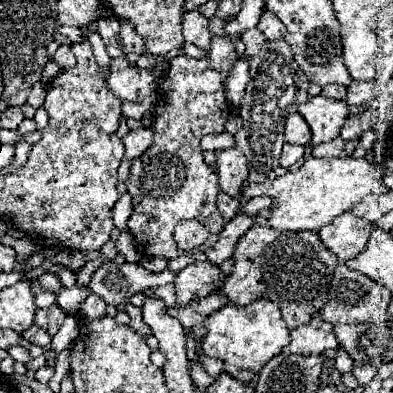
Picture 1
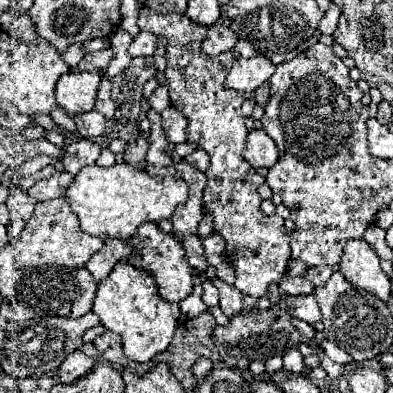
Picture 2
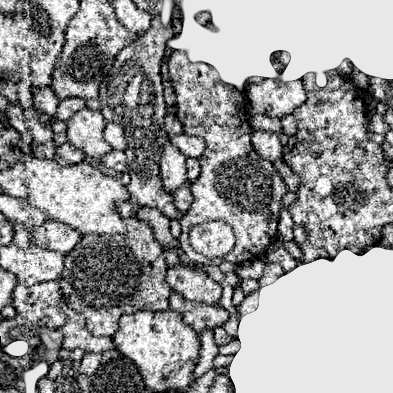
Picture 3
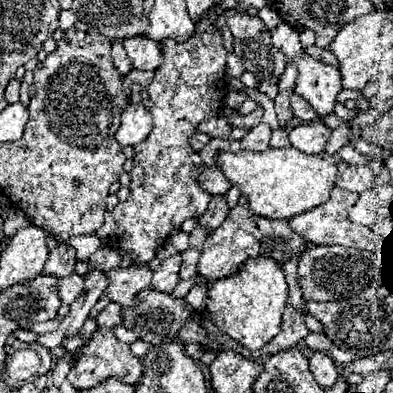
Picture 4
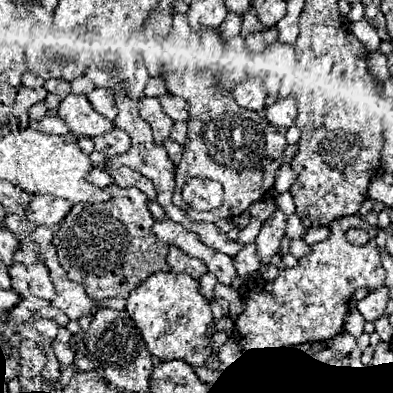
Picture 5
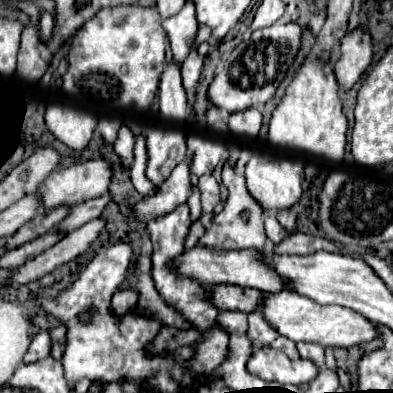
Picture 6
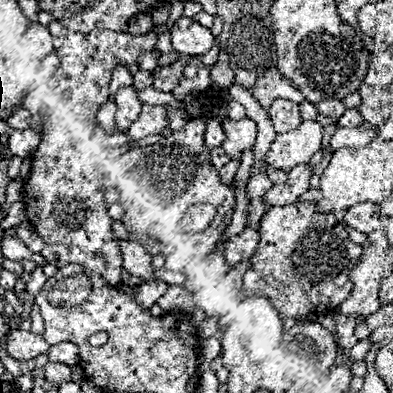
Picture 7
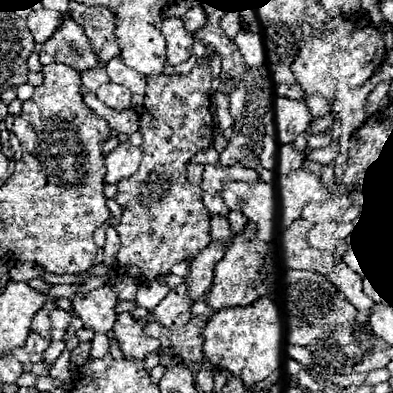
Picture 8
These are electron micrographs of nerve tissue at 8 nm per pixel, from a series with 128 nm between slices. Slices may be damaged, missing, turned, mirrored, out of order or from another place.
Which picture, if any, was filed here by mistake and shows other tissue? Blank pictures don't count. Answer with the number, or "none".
6

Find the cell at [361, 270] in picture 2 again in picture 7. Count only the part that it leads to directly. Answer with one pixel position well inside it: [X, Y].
[22, 345]

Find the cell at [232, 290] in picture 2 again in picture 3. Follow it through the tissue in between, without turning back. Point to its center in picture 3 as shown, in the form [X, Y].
[194, 286]

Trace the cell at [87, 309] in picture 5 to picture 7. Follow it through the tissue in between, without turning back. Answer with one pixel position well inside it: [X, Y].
[379, 257]

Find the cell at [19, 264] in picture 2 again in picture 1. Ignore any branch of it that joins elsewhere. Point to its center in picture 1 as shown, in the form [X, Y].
[346, 238]

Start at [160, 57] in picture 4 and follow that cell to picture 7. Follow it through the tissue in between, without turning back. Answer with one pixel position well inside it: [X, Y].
[128, 102]

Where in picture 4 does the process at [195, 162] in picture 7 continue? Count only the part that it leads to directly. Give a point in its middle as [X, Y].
[189, 87]

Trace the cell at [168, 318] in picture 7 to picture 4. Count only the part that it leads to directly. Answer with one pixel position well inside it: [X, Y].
[106, 357]

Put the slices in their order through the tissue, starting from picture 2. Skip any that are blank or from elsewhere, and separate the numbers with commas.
2, 4, 8, 1, 3, 5, 7

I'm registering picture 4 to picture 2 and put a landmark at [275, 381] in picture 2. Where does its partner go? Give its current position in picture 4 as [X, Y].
[113, 360]

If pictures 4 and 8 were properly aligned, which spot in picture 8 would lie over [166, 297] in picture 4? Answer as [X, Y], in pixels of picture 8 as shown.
[168, 332]

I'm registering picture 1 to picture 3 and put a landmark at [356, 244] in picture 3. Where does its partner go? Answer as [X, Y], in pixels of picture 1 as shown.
[49, 237]

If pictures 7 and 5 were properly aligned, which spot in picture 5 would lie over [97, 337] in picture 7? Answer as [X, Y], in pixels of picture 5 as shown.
[330, 282]

